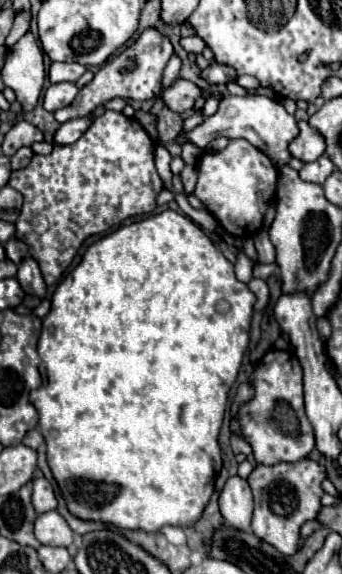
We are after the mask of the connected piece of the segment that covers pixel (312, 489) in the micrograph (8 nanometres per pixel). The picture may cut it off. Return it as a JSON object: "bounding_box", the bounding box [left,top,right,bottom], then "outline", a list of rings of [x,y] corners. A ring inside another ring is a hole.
{"bounding_box":[249,459,325,555],"outline":[[[301,459],[295,463],[277,463],[277,465],[255,465],[249,475],[249,485],[255,497],[255,511],[251,521],[251,531],[261,539],[279,549],[283,555],[295,555],[299,543],[299,529],[305,521],[317,517],[321,509],[321,481],[325,471],[319,463],[311,459]]]}

